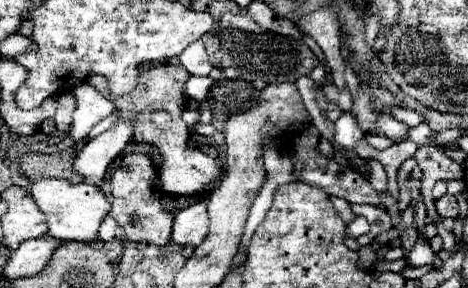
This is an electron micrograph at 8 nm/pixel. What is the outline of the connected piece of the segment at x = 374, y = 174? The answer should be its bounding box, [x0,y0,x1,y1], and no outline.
[366,159,388,192]

